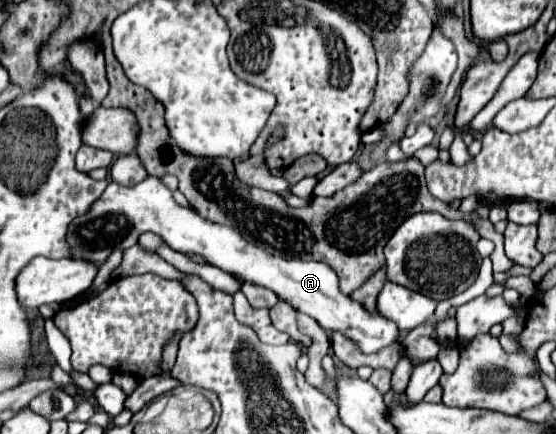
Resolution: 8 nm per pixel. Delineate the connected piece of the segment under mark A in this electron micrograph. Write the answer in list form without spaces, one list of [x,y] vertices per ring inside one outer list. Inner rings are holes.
[[[145,177],[133,187],[109,183],[99,201],[91,205],[85,217],[75,217],[67,231],[67,243],[71,243],[71,259],[97,261],[97,265],[105,263],[115,249],[137,245],[141,233],[157,233],[171,249],[179,253],[203,255],[211,265],[233,273],[243,281],[275,291],[277,297],[289,303],[295,311],[311,315],[327,331],[341,333],[365,355],[379,353],[381,349],[399,343],[401,339],[401,331],[393,321],[387,321],[377,311],[369,313],[359,301],[345,297],[337,287],[335,271],[325,263],[283,259],[265,253],[263,249],[245,241],[237,231],[211,223],[199,217],[195,211],[177,205],[171,197],[171,191],[159,181],[159,177]]]

